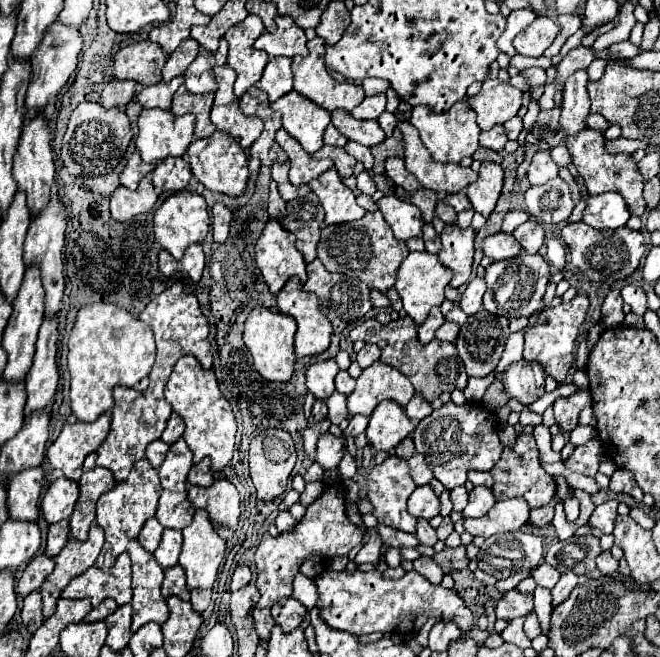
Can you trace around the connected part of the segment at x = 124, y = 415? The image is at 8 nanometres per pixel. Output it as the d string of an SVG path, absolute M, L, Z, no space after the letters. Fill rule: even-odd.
M115 387L113 399L115 399L115 407L111 411L111 415L113 415L111 431L97 449L97 455L99 455L97 465L113 471L113 477L117 481L125 481L129 477L133 463L139 461L141 457L145 457L145 447L151 441L161 437L167 445L171 445L183 435L183 419L177 417L177 413L171 413L171 405L165 399L155 399L155 397L149 397L135 389L129 389L129 387ZM165 423L167 423L167 427L165 427Z

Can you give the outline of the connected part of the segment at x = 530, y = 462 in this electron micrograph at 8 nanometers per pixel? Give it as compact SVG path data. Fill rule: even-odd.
M527 433L517 435L515 447L503 449L503 455L501 455L499 463L491 469L491 475L495 479L493 495L495 495L497 501L511 499L511 497L523 497L529 503L529 507L533 509L533 507L549 505L549 501L557 493L557 481L551 475L545 473L545 469L539 461L539 455L537 455L535 439L533 439L533 435L527 435Z

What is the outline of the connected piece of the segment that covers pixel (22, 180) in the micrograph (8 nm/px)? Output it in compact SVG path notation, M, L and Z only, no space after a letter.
M41 115L29 121L27 125L23 125L21 141L13 161L13 177L19 185L19 191L23 191L27 197L27 207L31 211L31 217L35 217L41 209L45 209L45 205L49 205L53 177L55 177L55 165L53 165L53 153L51 153L51 131Z

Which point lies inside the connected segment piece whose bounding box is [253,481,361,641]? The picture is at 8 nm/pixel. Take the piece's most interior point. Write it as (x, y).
(325, 529)

